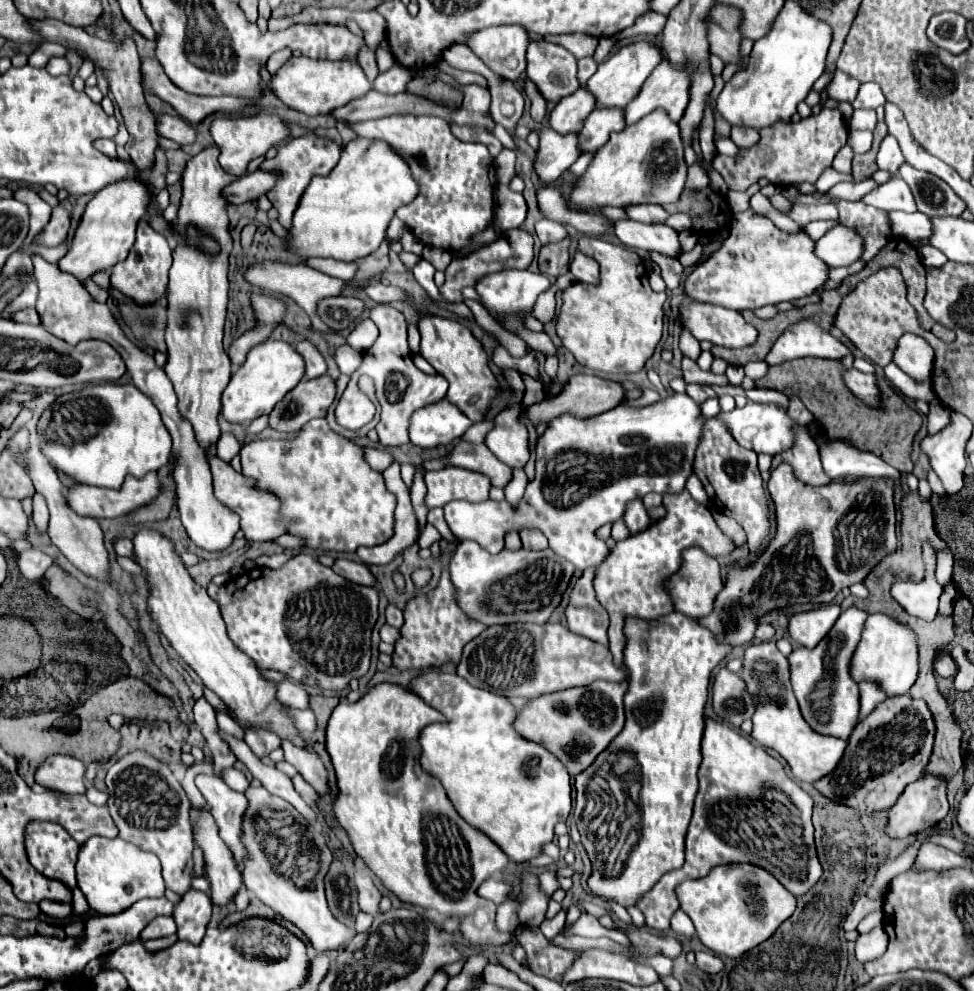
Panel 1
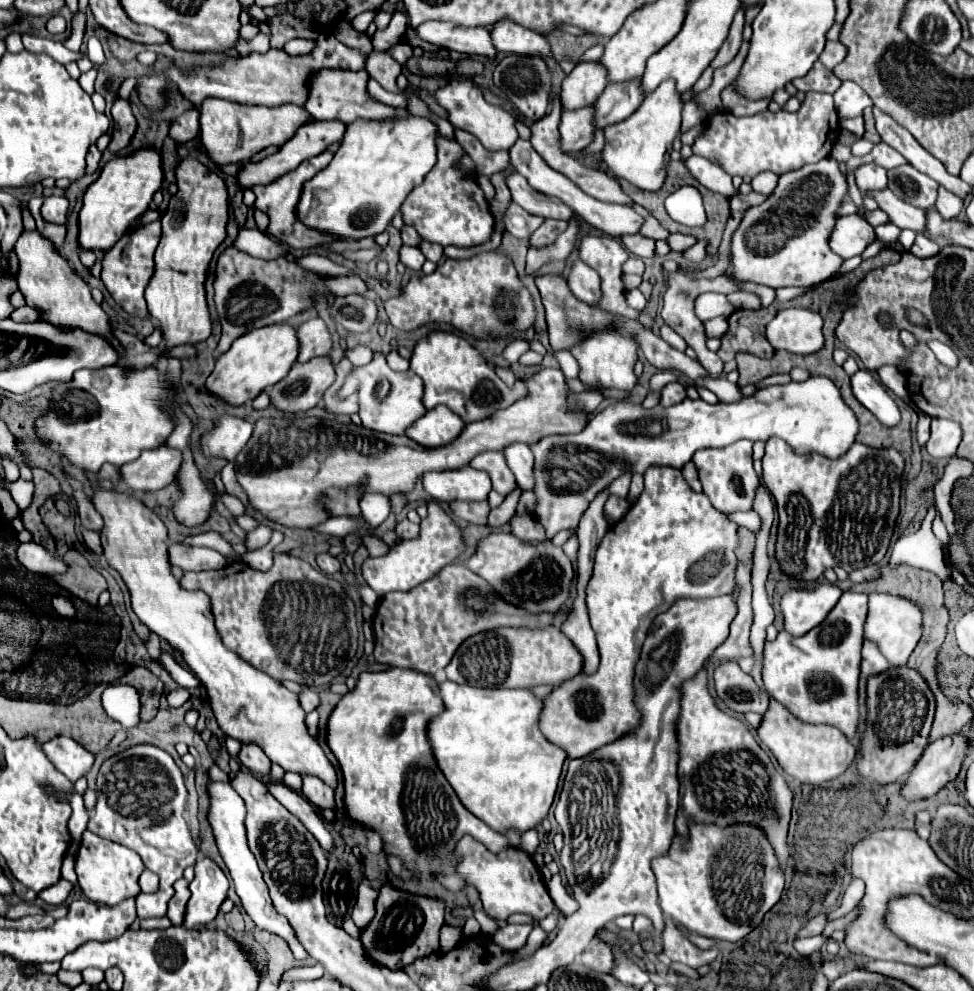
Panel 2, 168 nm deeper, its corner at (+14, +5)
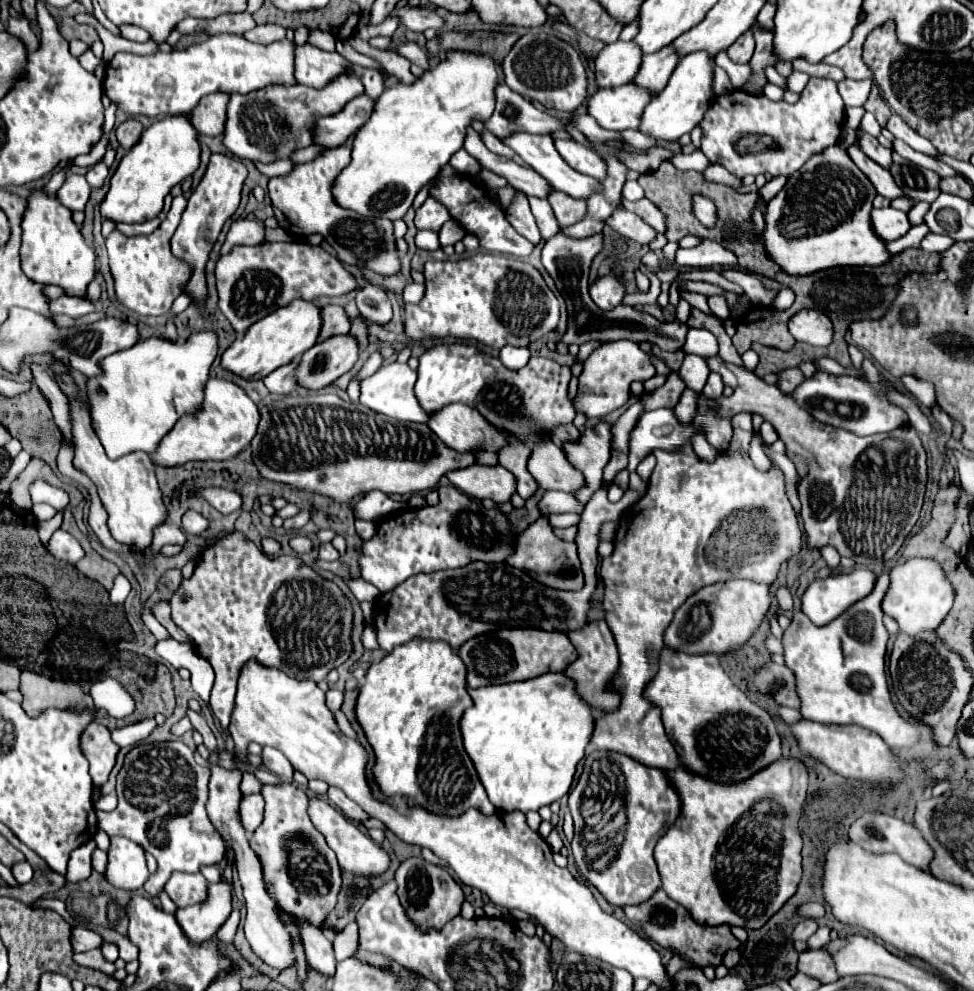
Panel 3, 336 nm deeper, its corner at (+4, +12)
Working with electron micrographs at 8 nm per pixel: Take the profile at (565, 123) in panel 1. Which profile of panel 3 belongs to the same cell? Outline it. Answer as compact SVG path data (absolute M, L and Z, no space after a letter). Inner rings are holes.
M616 41L596 55L596 81L600 87L618 87L634 81L642 49L634 41Z

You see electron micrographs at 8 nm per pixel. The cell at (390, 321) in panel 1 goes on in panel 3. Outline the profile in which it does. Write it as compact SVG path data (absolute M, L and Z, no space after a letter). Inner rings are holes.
M390 363L390 365L382 365L372 377L362 381L362 395L360 395L360 403L374 409L376 413L388 415L392 419L398 421L412 421L412 423L428 423L428 415L424 413L424 409L420 409L416 395L414 395L414 383L416 383L416 371L412 371L408 365L400 365L400 363Z

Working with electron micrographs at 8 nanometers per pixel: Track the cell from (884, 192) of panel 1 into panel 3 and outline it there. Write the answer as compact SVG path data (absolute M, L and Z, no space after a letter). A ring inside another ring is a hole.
M862 131L860 139L858 139L858 145L862 147L862 151L864 151L870 159L874 159L876 163L880 163L880 165L886 167L886 169L890 167L890 163L892 163L892 151L886 149L884 145L880 145L880 141L878 141L876 137L872 137L870 133Z

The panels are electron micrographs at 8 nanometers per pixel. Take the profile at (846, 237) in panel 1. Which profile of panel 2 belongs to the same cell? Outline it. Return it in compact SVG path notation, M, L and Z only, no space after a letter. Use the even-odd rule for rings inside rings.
M842 216L836 220L830 234L830 250L834 254L852 258L864 252L868 244L876 240L874 228L860 216Z

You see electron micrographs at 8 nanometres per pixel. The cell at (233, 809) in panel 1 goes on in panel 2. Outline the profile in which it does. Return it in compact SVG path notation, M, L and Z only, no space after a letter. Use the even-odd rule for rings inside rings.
M214 782L210 784L208 790L208 822L210 822L210 828L212 828L212 834L214 834L214 842L220 850L220 856L226 864L226 868L230 870L230 876L234 880L234 886L236 886L236 894L240 896L242 900L242 906L244 910L248 912L248 916L254 920L254 924L258 928L264 928L268 932L274 932L278 936L282 936L288 944L290 944L290 950L294 954L296 960L306 960L308 954L306 950L298 944L298 940L294 938L294 930L290 928L288 920L280 914L276 914L274 906L272 906L272 900L268 896L268 888L262 880L262 872L254 860L254 854L250 852L248 844L246 844L246 830L244 830L244 816L246 816L246 806L244 806L244 800L232 790L232 786L228 782Z

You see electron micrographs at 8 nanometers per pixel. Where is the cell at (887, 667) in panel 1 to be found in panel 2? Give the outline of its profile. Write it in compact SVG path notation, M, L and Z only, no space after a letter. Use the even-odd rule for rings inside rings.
M872 594L868 602L868 618L864 624L864 640L870 640L878 646L878 650L886 656L890 668L898 668L908 662L916 642L922 632L922 614L918 606L910 600L888 596L888 594Z

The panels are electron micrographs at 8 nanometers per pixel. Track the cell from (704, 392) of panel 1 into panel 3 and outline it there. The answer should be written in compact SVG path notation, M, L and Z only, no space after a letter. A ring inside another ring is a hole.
M678 373L668 375L666 383L658 389L654 389L652 393L642 393L640 403L644 405L644 411L652 411L652 409L660 409L660 407L674 407L682 395L682 391L686 389L684 381L680 379Z

